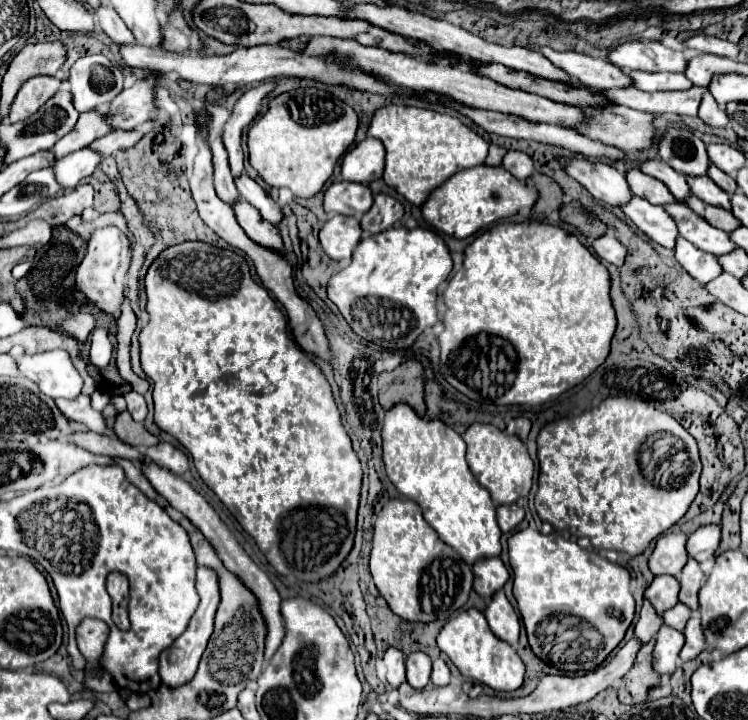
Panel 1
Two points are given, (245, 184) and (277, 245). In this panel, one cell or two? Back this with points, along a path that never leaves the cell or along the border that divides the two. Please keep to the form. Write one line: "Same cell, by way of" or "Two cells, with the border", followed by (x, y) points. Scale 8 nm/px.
Two cells, with the border (240, 198), (255, 207), (265, 221), (268, 221), (271, 225), (278, 226)

